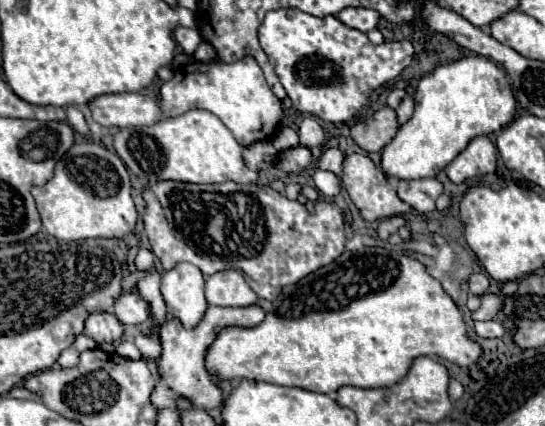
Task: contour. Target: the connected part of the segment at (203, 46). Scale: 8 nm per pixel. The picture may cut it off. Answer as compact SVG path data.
M204 41L198 45L198 49L196 49L194 57L196 57L198 61L204 61L204 63L220 61L220 59L216 59L216 51L212 51L212 47L208 47L208 43L204 43Z

